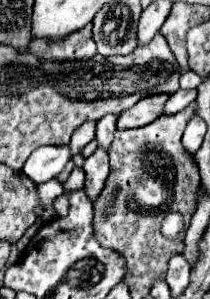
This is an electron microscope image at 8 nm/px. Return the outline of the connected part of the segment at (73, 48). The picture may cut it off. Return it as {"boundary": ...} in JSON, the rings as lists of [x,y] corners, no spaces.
{"boundary":[[[87,23],[83,29],[69,33],[67,37],[59,41],[43,41],[33,39],[29,51],[43,59],[55,59],[55,61],[73,61],[73,59],[91,59],[97,49],[91,35],[91,23]]]}

